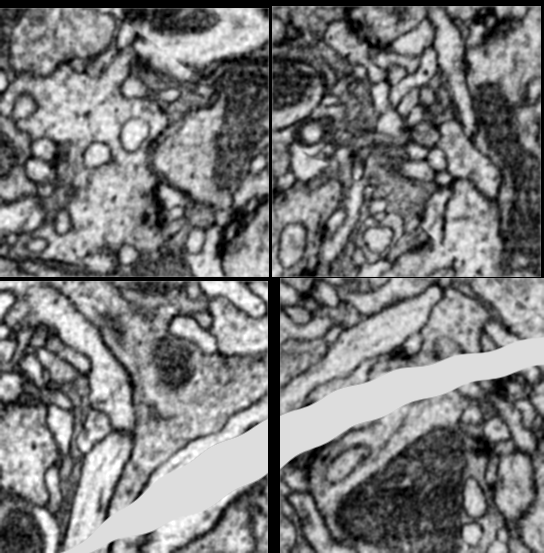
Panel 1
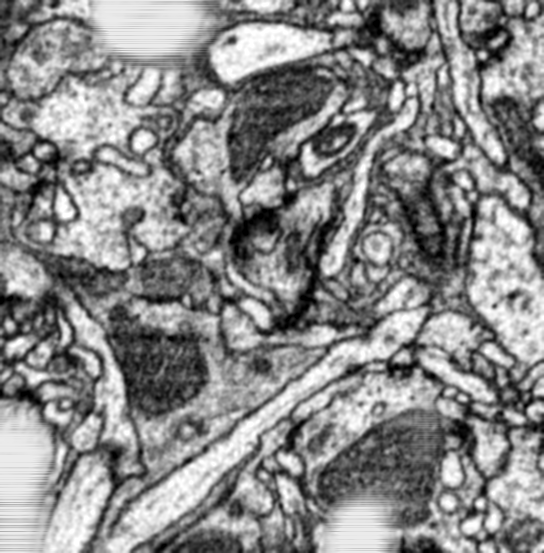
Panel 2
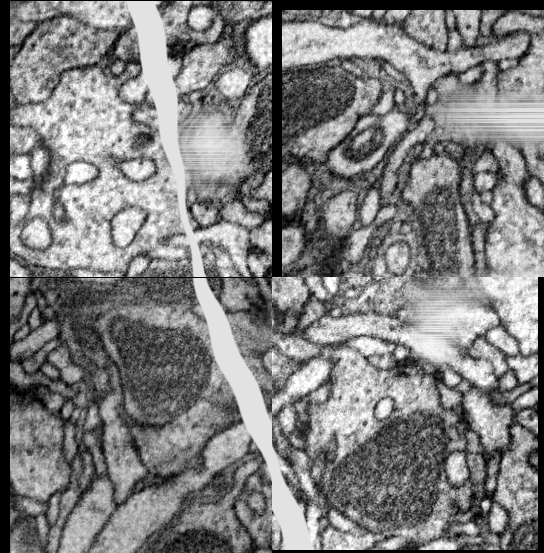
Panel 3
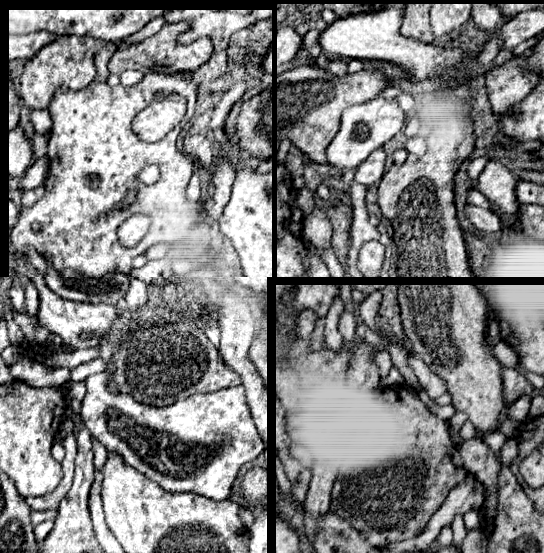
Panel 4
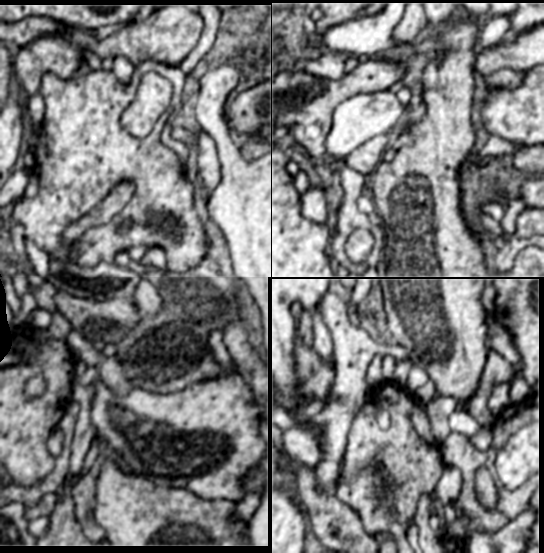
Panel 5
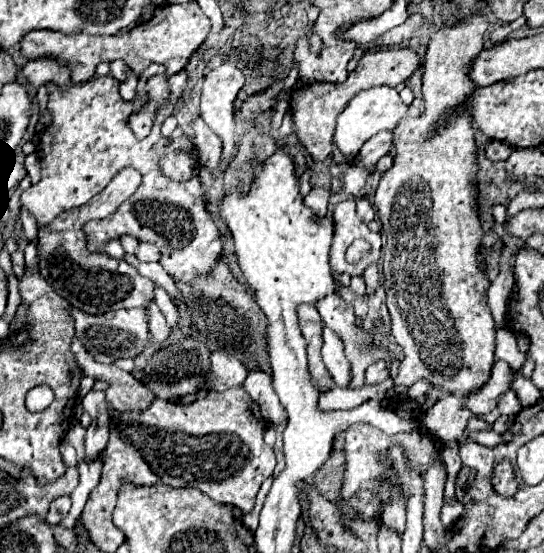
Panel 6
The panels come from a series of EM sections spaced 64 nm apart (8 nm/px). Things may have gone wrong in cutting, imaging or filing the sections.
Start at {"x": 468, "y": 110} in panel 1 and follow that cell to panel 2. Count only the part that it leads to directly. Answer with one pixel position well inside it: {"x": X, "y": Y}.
{"x": 464, "y": 67}

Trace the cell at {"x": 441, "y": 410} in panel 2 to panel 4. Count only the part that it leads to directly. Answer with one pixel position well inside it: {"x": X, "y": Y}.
{"x": 399, "y": 357}

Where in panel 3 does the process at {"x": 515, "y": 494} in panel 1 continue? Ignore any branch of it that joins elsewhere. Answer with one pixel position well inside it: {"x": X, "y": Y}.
{"x": 494, "y": 423}

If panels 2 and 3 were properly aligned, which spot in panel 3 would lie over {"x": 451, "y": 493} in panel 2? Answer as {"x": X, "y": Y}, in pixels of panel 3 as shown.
{"x": 460, "y": 496}

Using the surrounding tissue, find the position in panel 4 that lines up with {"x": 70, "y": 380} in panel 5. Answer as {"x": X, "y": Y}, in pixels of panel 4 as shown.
{"x": 67, "y": 391}

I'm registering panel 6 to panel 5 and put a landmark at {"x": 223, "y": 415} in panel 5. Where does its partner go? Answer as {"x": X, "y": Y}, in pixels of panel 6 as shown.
{"x": 232, "y": 422}

